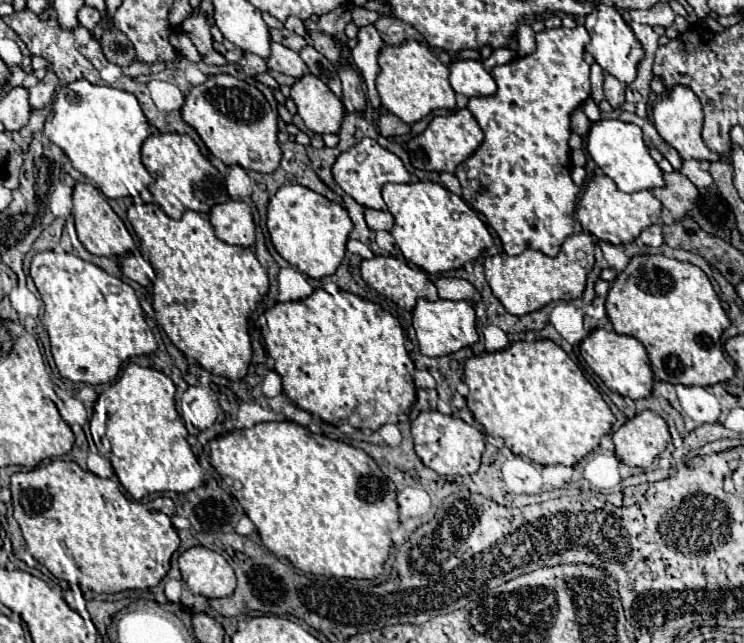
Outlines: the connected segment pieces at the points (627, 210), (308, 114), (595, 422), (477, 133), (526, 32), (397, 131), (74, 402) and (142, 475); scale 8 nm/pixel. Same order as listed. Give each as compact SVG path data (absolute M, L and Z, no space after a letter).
M595 175L589 179L577 207L577 219L583 225L583 229L593 233L597 239L609 241L613 245L637 239L641 229L659 223L659 213L661 213L661 203L655 195L651 195L651 191L643 189L635 193L623 193L607 175Z
M307 73L291 87L291 99L297 105L297 113L305 121L307 129L315 135L337 133L343 121L343 103L333 91L315 75Z
M539 339L533 343L515 341L503 351L469 357L465 361L465 383L469 385L467 407L475 421L484 428L486 439L499 436L511 453L529 457L539 465L577 465L599 445L603 435L611 433L615 423L615 415L599 391L585 379L571 357L549 339Z
M467 107L455 109L453 115L437 115L429 121L427 129L409 141L409 157L413 167L427 171L449 171L453 173L463 159L471 157L483 143L483 131Z
M521 23L517 35L519 35L519 45L517 45L519 55L529 55L531 51L535 51L535 31L531 29L529 23Z
M387 113L387 115L381 115L381 119L379 119L379 131L383 135L405 135L411 131L411 127L407 123L403 123L399 117Z
M69 398L65 401L66 414L61 414L65 422L78 423L83 426L88 421L88 413L83 403L76 398Z
M127 365L121 377L98 395L91 435L99 453L111 461L121 485L135 499L159 491L187 493L203 485L203 469L187 443L187 429L175 409L175 385L157 369Z

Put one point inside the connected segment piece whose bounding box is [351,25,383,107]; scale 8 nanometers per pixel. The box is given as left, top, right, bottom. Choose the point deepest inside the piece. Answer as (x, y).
(369, 41)

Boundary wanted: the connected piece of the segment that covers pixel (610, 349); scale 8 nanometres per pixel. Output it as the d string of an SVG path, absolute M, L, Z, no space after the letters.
M595 329L591 331L579 345L579 351L587 365L601 377L601 381L615 393L629 397L629 399L641 399L649 397L653 389L653 371L649 367L649 359L645 353L645 347L629 335L619 335L615 331Z

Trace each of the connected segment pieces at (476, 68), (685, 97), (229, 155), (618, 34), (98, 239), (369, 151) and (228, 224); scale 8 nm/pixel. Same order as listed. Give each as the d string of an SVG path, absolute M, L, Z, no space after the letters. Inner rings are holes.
M455 59L449 65L449 83L455 93L465 97L493 95L497 87L493 77L485 71L483 63L475 59Z
M675 87L669 97L663 97L655 107L653 107L653 123L663 137L665 143L669 143L673 149L683 159L705 159L705 161L719 161L723 159L719 153L711 151L705 141L701 139L701 125L703 125L703 111L701 111L701 101L699 97L687 89L687 87Z
M225 73L211 75L203 85L189 89L185 105L181 107L181 117L199 133L211 157L225 165L239 165L257 173L271 173L279 167L281 147L277 141L277 113L255 85Z
M597 5L585 21L585 29L591 35L591 43L585 47L593 59L601 65L603 71L615 75L621 83L629 85L635 75L637 75L637 65L643 59L643 45L639 43L639 39L635 37L633 29L623 21L621 13L615 7L607 7L607 5Z
M77 183L73 187L73 217L75 217L77 237L89 253L111 257L111 255L125 255L127 251L131 251L133 247L131 233L127 231L119 215L109 207L105 195L93 183Z
M365 137L357 145L349 147L347 151L343 151L337 157L337 161L333 165L333 179L359 205L371 207L371 209L379 209L379 211L387 211L387 205L385 205L385 201L381 197L383 185L385 183L409 183L411 181L411 175L405 169L403 161L395 153L383 149L375 139Z
M227 201L215 205L209 211L209 221L221 241L241 247L255 245L255 225L251 217L251 207L247 203Z

